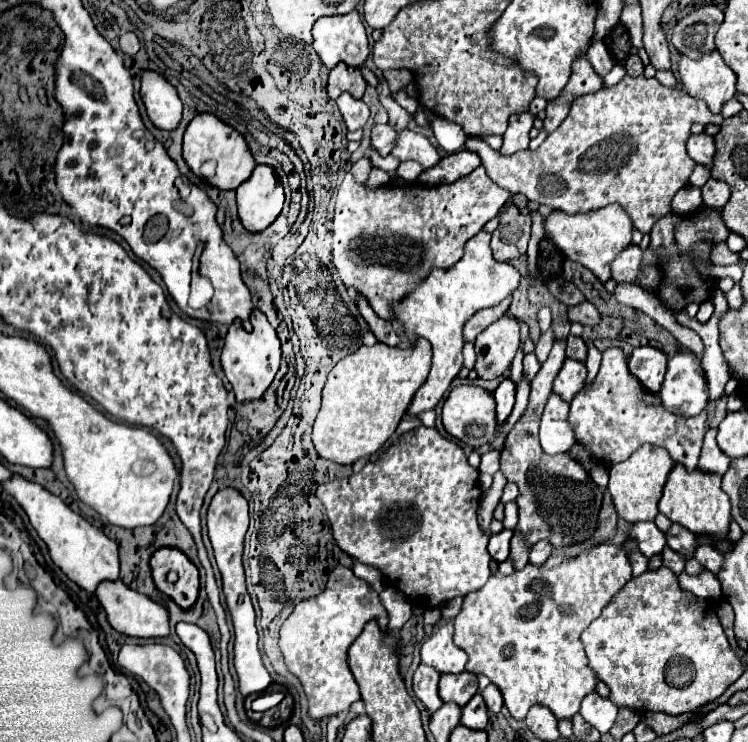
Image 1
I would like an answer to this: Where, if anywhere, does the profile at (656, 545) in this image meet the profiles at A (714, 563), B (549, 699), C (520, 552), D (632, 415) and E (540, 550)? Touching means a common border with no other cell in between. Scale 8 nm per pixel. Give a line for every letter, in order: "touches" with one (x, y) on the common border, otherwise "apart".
A: apart
B: touches (635, 540)
C: apart
D: apart
E: apart

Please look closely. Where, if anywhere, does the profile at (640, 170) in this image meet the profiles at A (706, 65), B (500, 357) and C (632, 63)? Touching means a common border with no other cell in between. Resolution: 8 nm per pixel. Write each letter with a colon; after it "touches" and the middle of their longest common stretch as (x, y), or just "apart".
A: touches (701, 100)
B: apart
C: touches (634, 76)

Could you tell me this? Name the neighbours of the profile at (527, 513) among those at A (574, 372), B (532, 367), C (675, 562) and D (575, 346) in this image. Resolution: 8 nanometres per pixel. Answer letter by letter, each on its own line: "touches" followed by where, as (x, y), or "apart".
A: touches (557, 374)
B: touches (536, 372)
C: apart
D: touches (565, 349)

